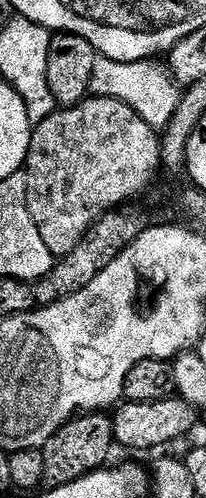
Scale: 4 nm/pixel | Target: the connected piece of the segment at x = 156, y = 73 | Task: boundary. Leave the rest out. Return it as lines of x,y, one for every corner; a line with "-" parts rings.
97,56
96,70
92,76
92,93
97,97
109,97
126,103
151,129
163,131
170,123
174,111
178,111
182,89
159,60
122,63

